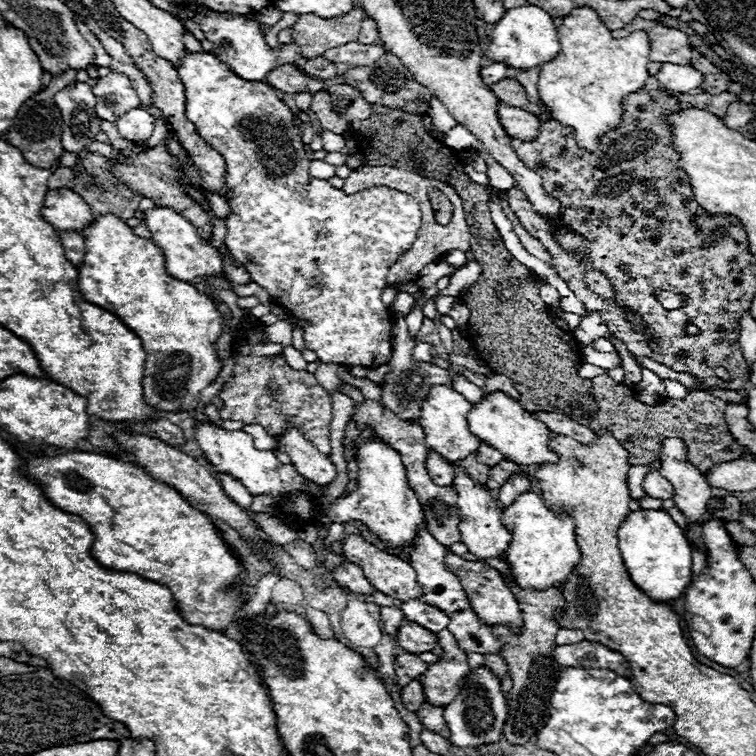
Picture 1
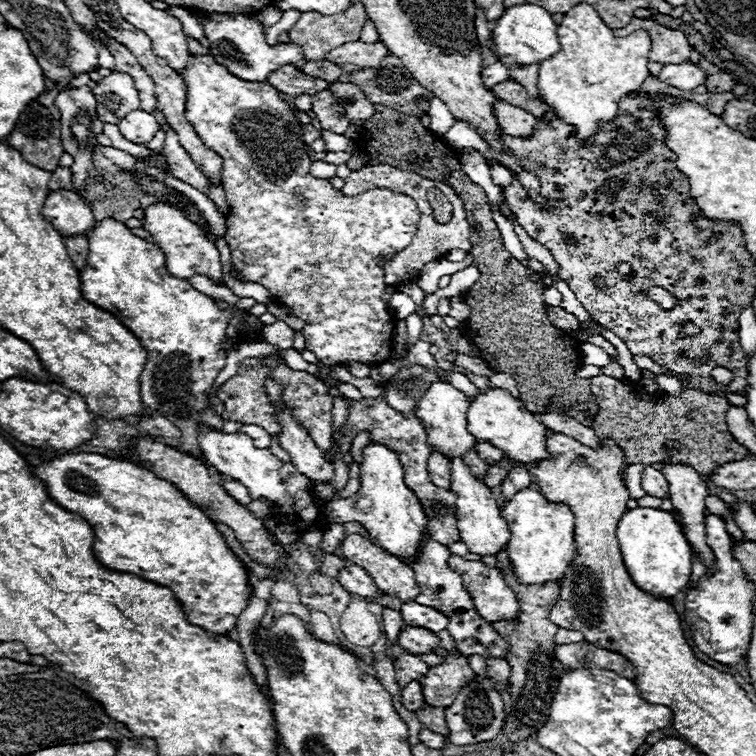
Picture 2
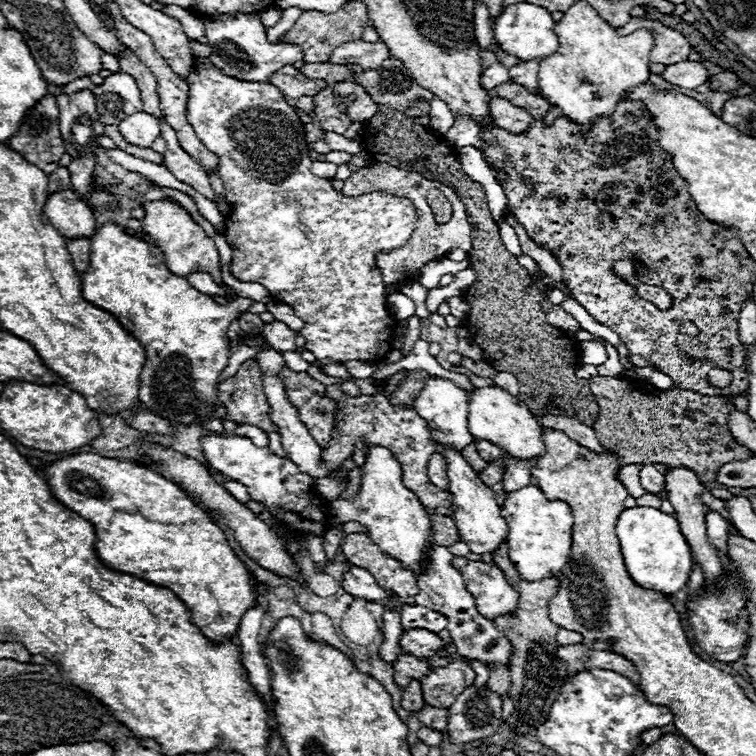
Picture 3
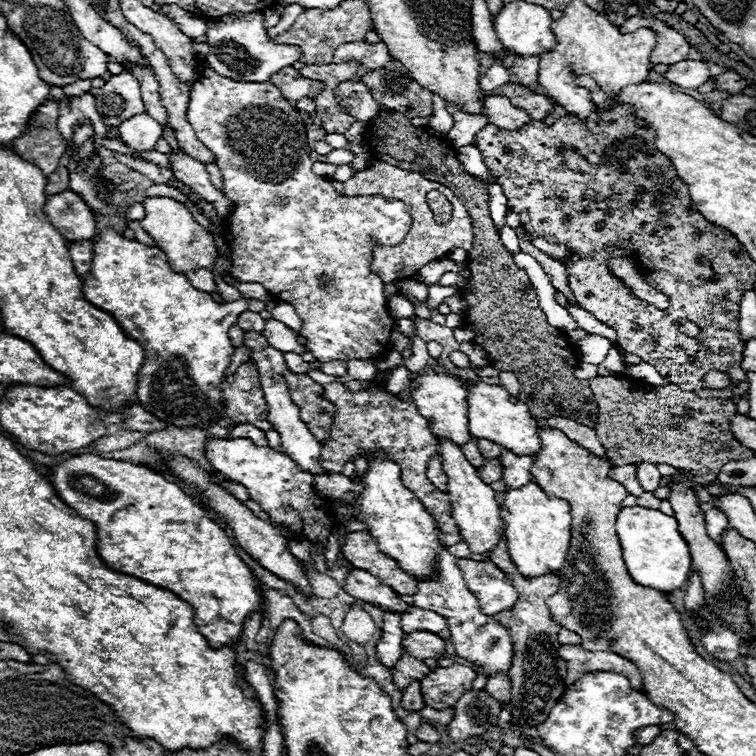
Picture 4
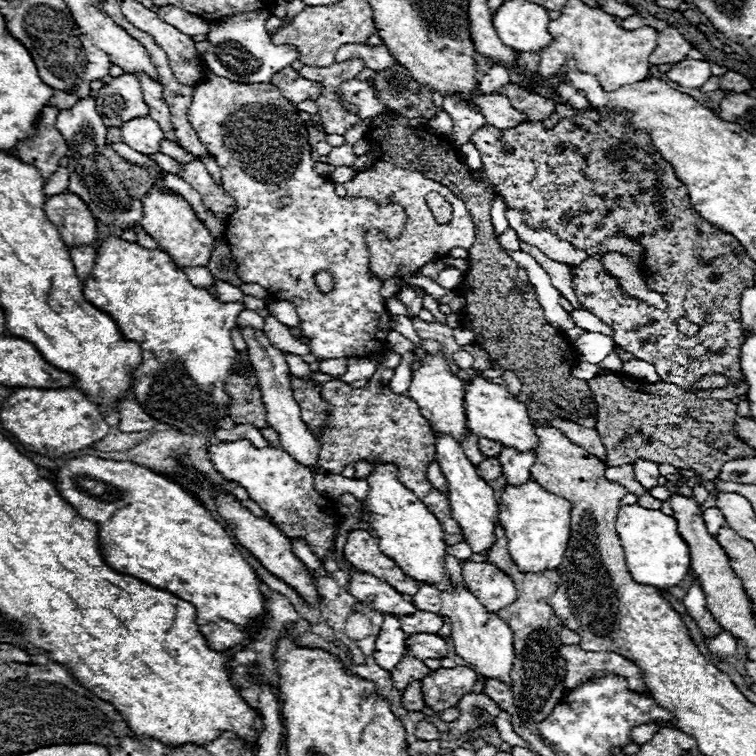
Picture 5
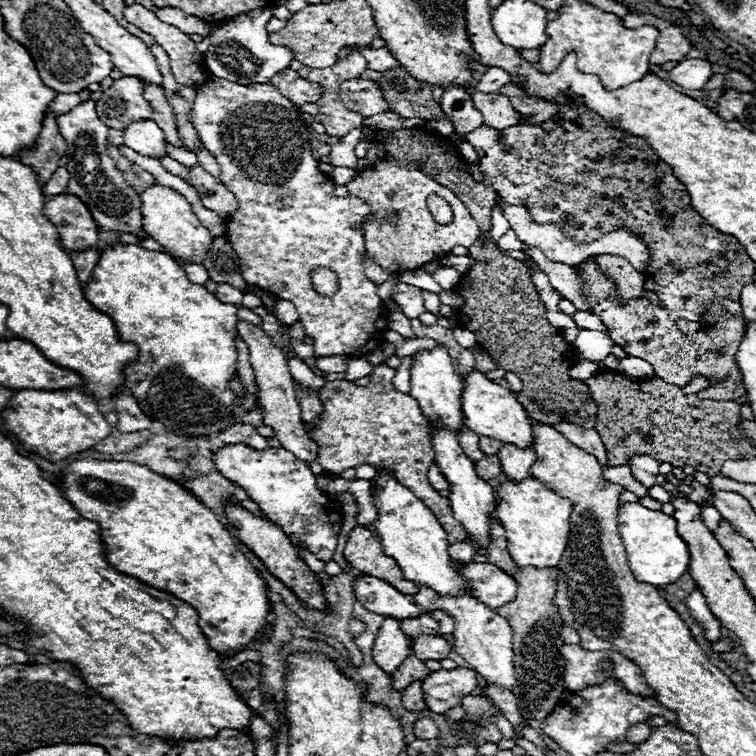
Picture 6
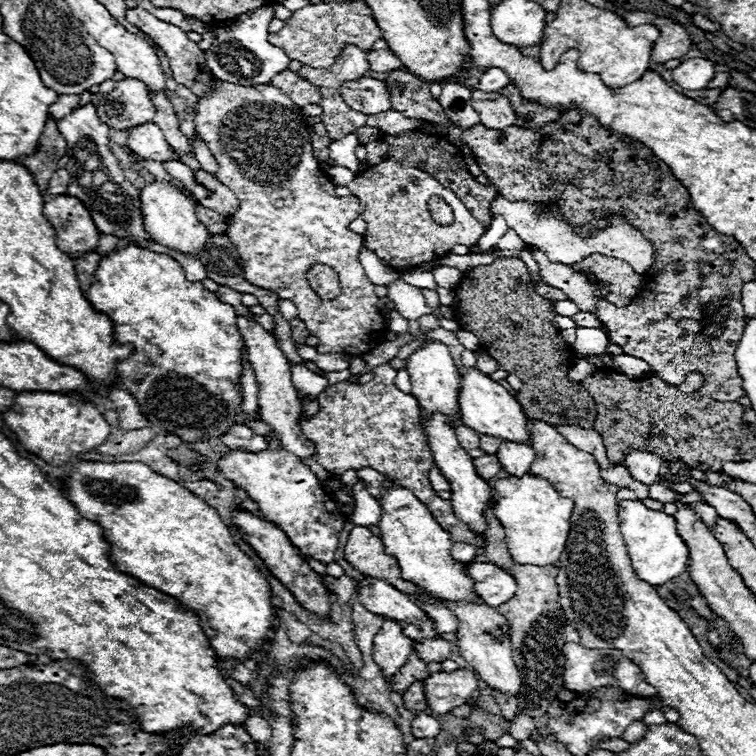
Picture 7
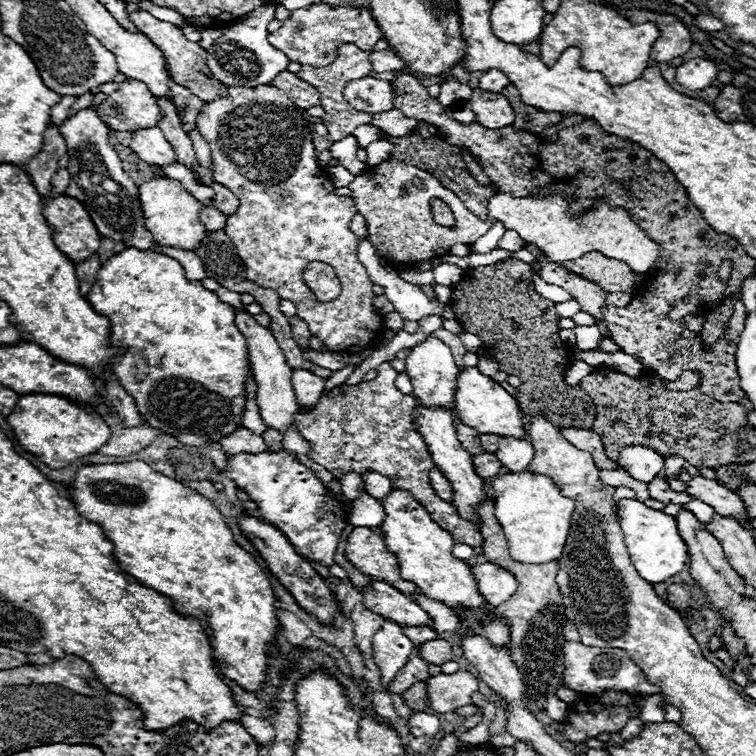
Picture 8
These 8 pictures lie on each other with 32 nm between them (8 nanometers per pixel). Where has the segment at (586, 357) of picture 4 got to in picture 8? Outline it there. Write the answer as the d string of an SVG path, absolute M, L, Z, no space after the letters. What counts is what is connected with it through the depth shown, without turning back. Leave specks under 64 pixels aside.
M576 326L574 328L576 334L576 348L580 350L598 350L598 340L602 338L598 326Z

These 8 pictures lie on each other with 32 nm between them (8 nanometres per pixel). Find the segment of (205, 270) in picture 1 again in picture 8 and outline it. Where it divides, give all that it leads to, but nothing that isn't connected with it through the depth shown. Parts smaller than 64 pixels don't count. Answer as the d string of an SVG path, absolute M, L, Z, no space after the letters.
M154 176L154 178L146 180L138 190L140 190L142 212L146 216L146 228L150 228L150 232L154 232L154 236L158 236L158 240L162 240L164 246L194 250L198 246L198 242L202 240L202 236L206 234L206 228L200 222L200 210L206 204L196 200L184 188L182 182L172 180L172 178Z

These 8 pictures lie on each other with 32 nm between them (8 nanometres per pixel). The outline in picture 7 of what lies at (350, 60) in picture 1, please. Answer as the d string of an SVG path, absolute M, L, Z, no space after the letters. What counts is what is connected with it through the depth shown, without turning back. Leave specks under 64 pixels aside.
M386 48L386 50L368 50L368 60L370 60L370 68L374 72L390 72L390 70L398 70L404 68L404 64Z

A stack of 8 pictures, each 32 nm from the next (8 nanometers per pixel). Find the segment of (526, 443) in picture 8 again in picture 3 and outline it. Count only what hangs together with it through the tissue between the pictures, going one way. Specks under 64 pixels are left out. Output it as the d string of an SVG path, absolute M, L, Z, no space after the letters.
M504 452L502 456L502 462L504 462L504 492L514 492L518 488L524 488L526 484L532 482L532 476L530 476L530 466L532 466L532 460L518 460L510 454Z

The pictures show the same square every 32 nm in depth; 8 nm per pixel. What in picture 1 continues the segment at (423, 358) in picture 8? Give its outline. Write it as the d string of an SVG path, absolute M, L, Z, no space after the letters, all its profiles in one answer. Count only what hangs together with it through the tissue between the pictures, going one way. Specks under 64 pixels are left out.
M436 384L430 388L428 396L422 400L422 410L420 410L420 424L426 432L426 446L430 446L434 452L438 452L442 458L446 458L450 464L456 460L464 460L468 454L476 452L480 440L470 434L468 430L468 420L466 414L470 410L470 402L456 392L450 386Z

